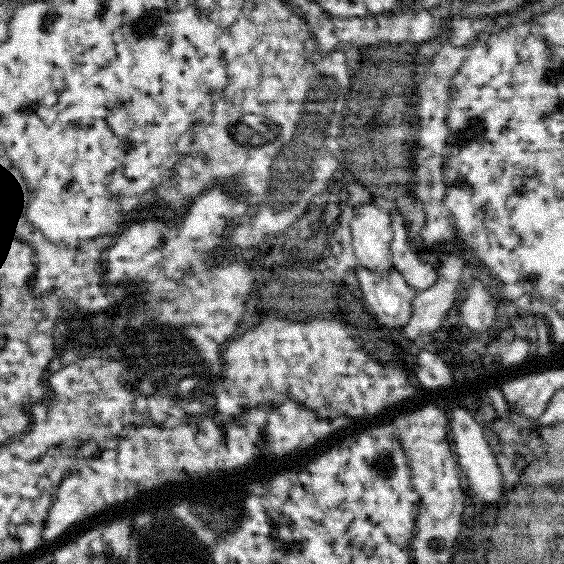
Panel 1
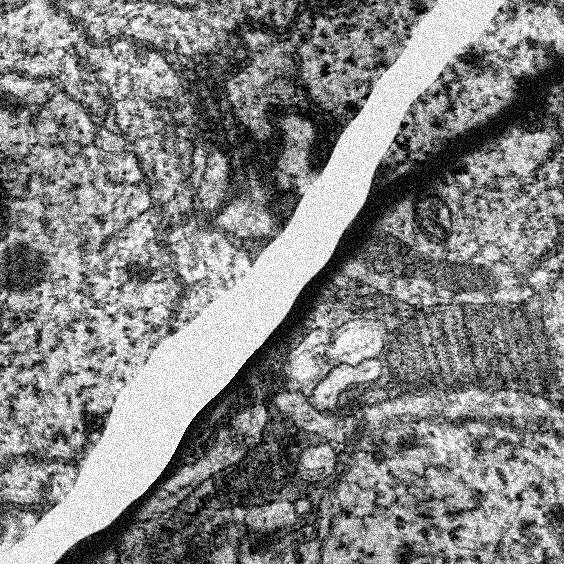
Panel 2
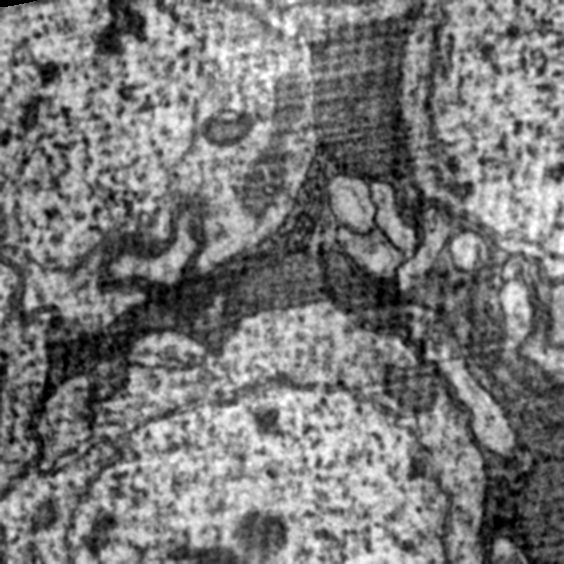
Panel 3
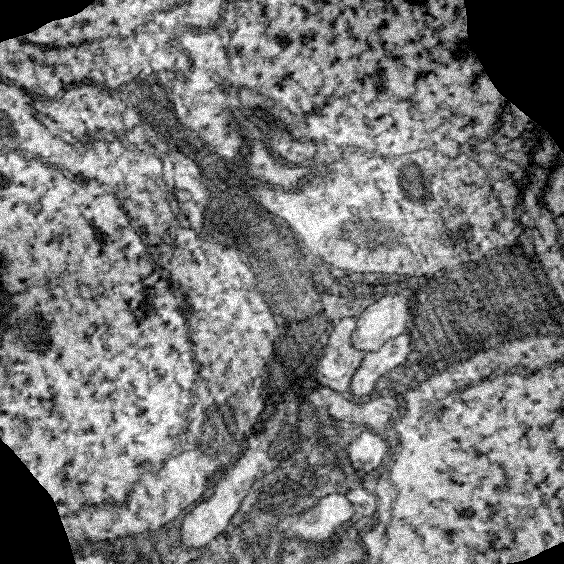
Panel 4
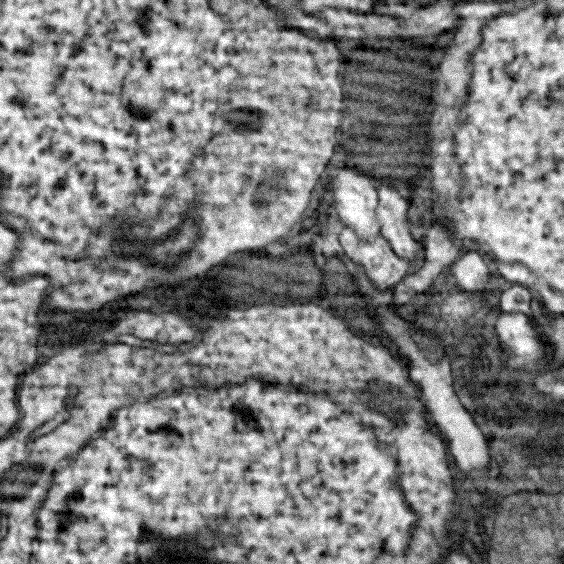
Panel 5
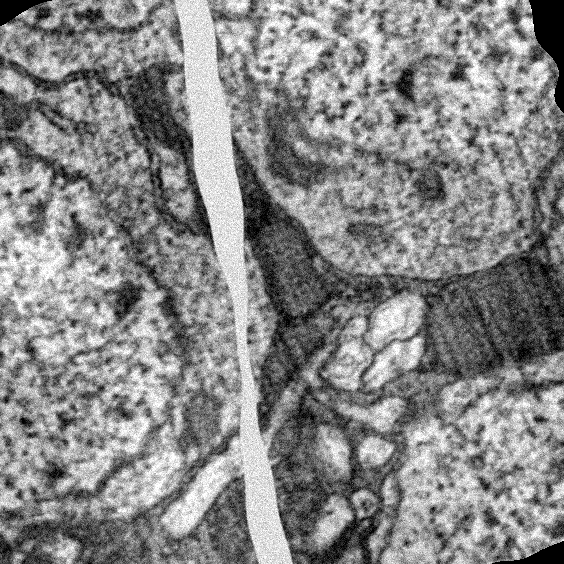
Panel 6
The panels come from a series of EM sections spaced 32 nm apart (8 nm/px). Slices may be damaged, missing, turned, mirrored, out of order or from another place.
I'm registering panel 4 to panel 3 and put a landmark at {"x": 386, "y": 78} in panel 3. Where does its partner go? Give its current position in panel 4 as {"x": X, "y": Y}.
{"x": 507, "y": 323}

